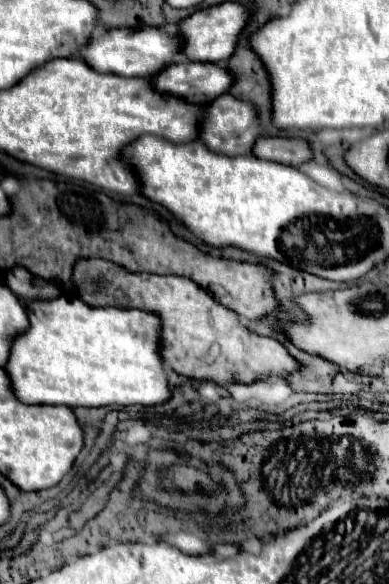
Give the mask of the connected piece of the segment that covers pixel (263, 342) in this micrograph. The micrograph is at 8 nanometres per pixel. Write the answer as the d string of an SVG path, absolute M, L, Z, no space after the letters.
M80 259L74 267L74 285L78 289L78 297L94 307L120 307L120 309L146 309L156 311L162 317L162 359L164 365L174 369L180 375L186 375L190 379L208 379L216 381L218 385L230 385L230 383L254 383L258 381L258 369L262 363L262 375L268 375L272 371L284 375L298 371L298 363L290 357L288 349L276 341L274 337L264 337L248 329L244 323L240 323L238 315L232 313L232 309L224 309L220 301L216 301L206 289L200 289L192 279L188 277L176 277L176 275L152 275L152 273L128 273L120 265L112 265L104 259Z

